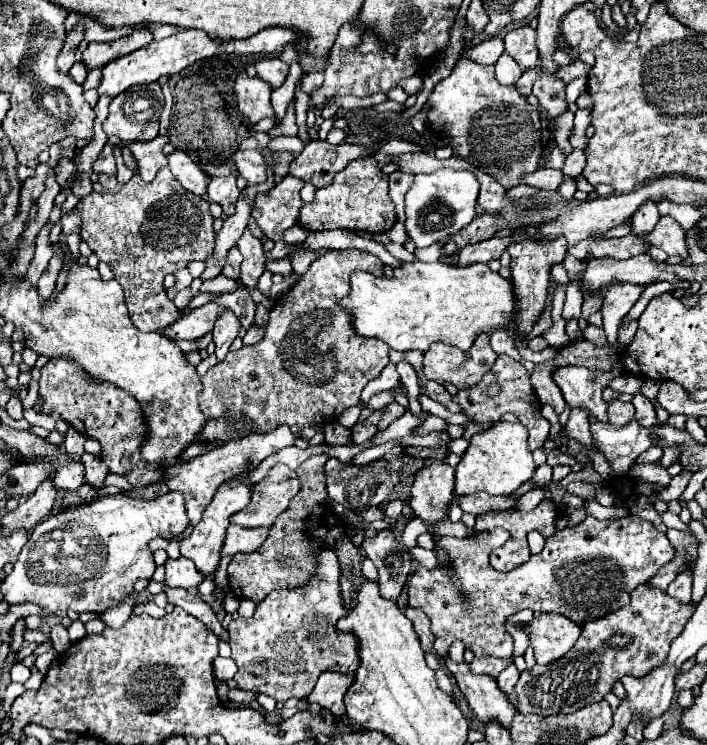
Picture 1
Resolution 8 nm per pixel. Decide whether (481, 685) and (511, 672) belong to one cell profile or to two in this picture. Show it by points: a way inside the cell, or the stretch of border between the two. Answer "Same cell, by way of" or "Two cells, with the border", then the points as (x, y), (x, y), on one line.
Two cells, with the border (496, 679), (499, 688), (507, 695), (508, 701), (514, 707), (516, 707)

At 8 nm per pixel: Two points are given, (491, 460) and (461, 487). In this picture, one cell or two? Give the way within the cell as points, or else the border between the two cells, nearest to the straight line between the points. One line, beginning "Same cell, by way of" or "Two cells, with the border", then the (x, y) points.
Same cell, by way of (479, 477)

